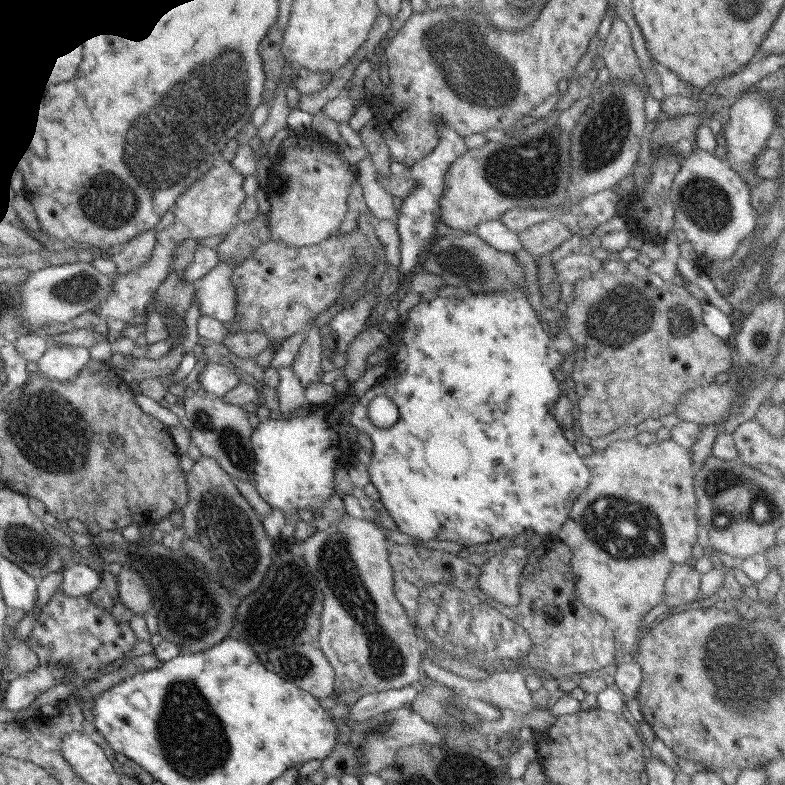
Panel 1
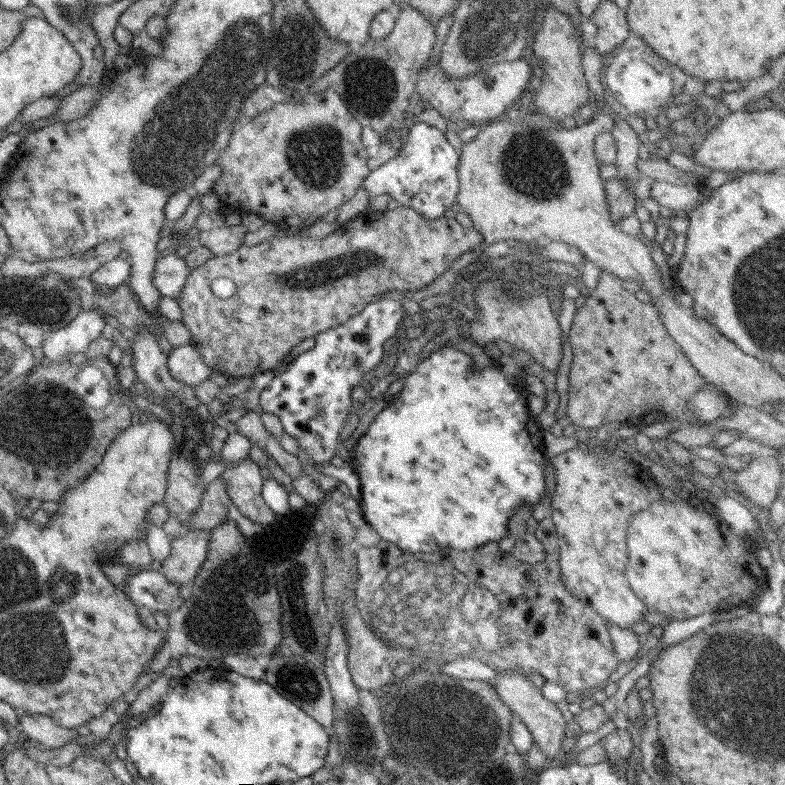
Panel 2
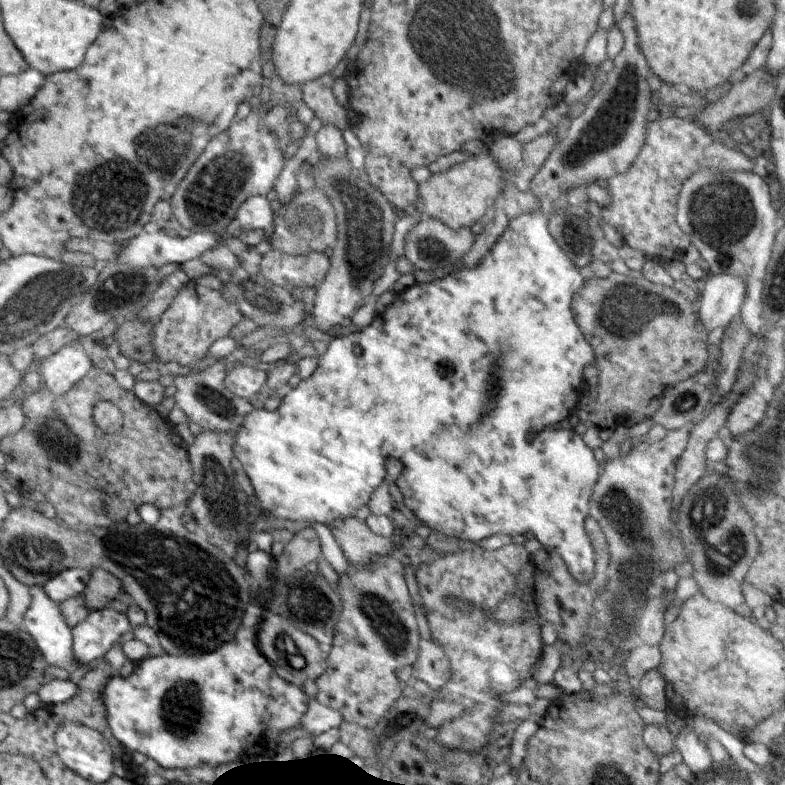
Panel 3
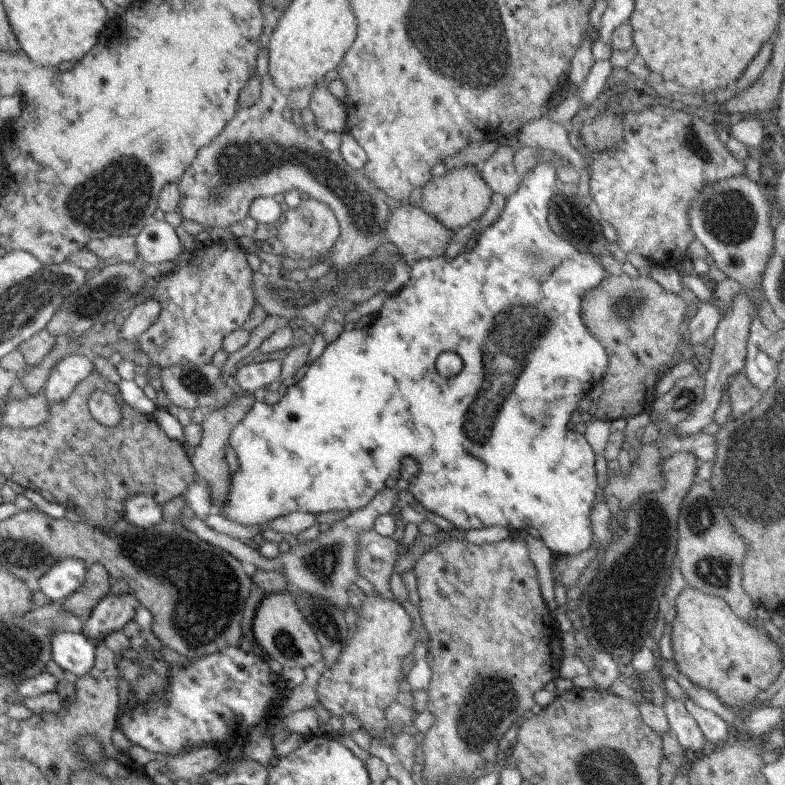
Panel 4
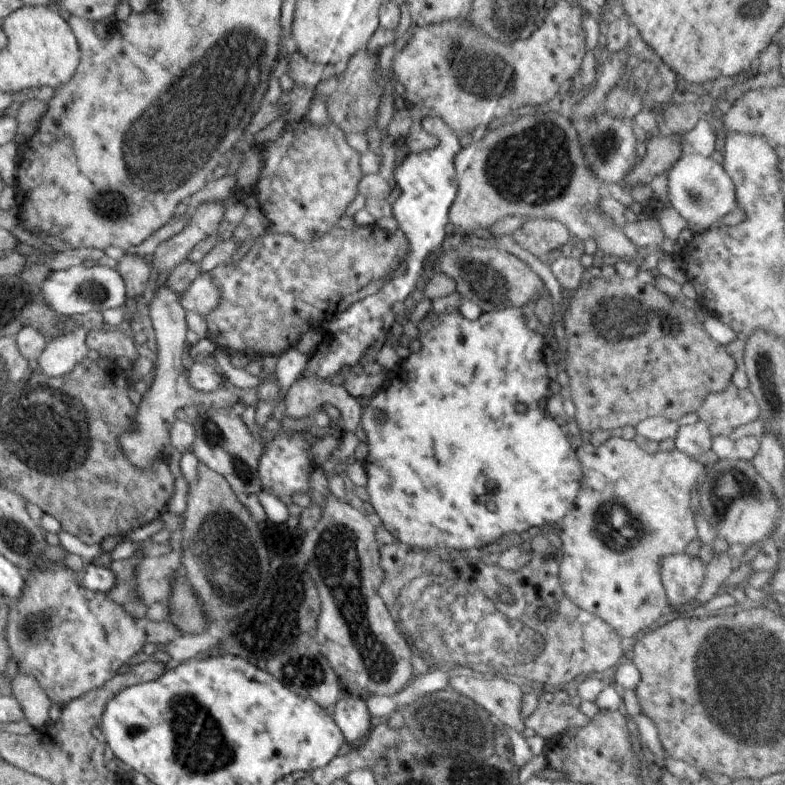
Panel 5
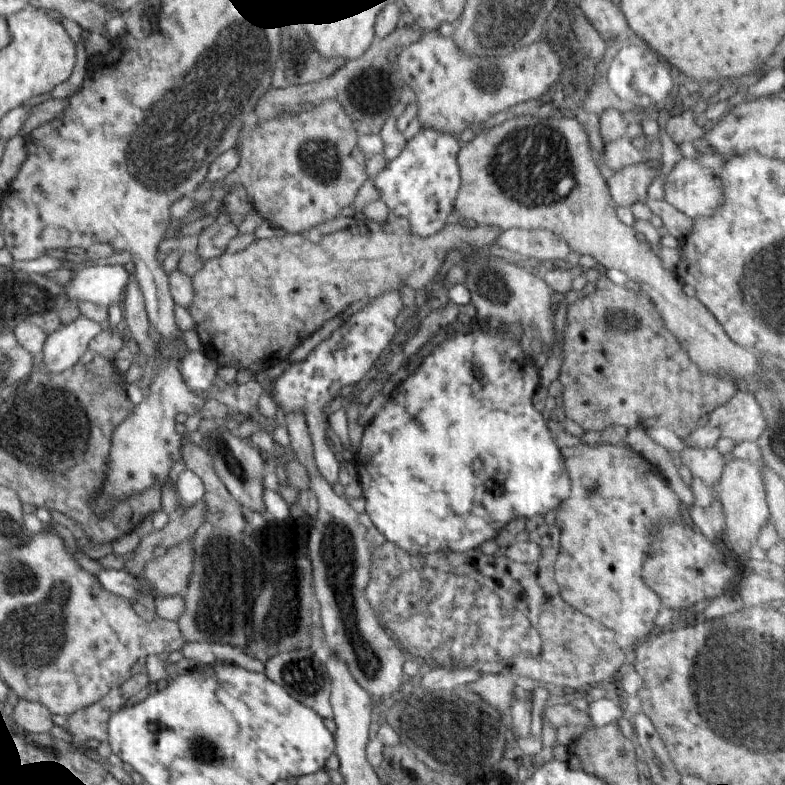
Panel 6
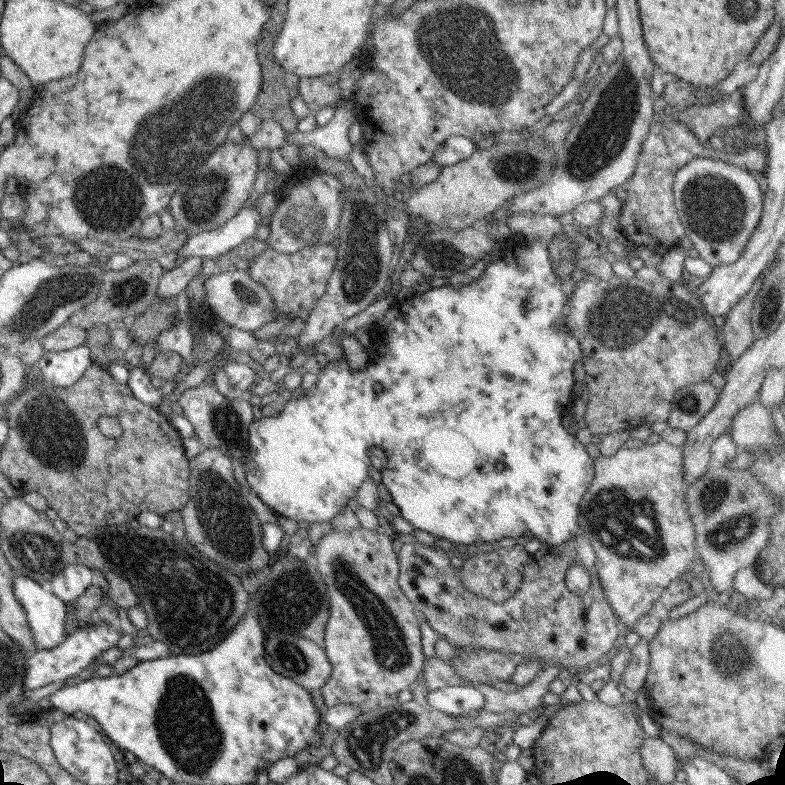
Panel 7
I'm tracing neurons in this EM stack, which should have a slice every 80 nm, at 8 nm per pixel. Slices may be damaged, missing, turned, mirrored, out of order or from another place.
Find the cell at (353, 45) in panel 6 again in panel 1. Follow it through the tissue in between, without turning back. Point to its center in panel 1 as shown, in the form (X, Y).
(331, 17)

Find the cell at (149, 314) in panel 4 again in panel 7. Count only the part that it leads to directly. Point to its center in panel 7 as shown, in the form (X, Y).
(174, 282)

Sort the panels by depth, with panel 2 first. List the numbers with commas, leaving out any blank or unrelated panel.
2, 6, 5, 1, 7, 3, 4

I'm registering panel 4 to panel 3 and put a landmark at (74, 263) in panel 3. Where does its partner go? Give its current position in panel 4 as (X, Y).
(74, 263)

